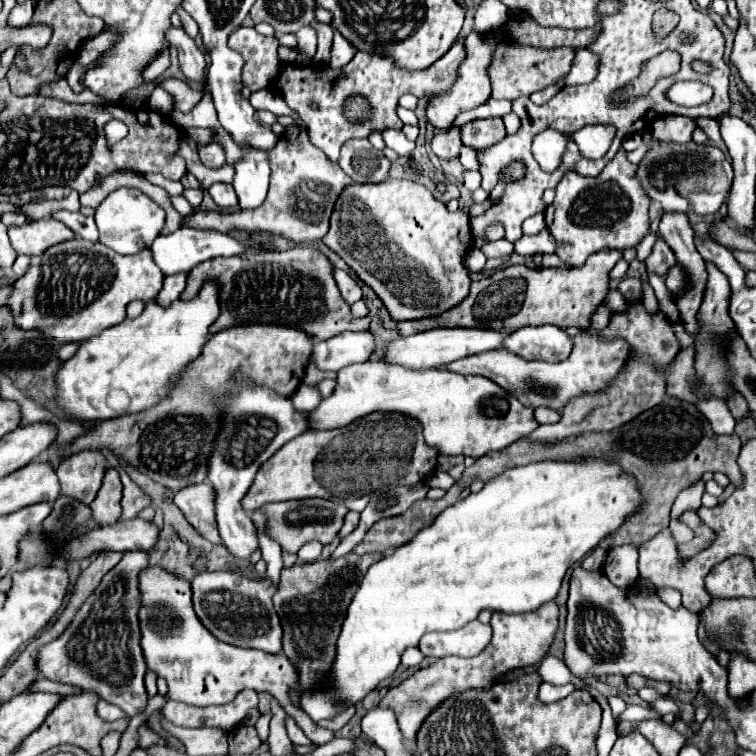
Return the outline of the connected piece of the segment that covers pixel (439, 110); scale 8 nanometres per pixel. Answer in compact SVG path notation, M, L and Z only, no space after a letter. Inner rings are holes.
M470 33L466 37L464 45L466 45L466 57L464 57L462 65L458 67L458 77L456 77L454 85L450 87L450 93L442 93L442 97L434 97L434 101L428 101L426 121L432 123L436 129L448 129L458 113L470 111L470 109L474 109L474 107L478 107L490 99L490 79L488 79L486 67L492 61L494 35L492 33L490 35Z

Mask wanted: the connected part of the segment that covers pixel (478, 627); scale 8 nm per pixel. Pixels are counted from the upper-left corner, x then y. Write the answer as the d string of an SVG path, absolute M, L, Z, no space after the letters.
M474 619L456 631L426 633L418 647L430 659L442 659L448 655L474 657L490 643L490 637L492 637L490 625L484 625L478 619Z

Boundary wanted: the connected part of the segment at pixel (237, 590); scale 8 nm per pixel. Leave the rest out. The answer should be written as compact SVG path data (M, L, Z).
M214 571L214 573L200 573L192 581L192 603L198 619L202 625L222 643L236 645L236 647L250 647L262 649L266 653L282 653L282 625L280 617L272 605L272 595L278 587L266 579L248 579L232 571Z

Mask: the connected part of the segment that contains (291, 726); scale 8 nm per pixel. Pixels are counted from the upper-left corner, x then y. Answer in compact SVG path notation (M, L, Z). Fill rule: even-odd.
M289 715L285 719L286 731L289 739L296 745L310 745L312 742L304 735L296 722Z

